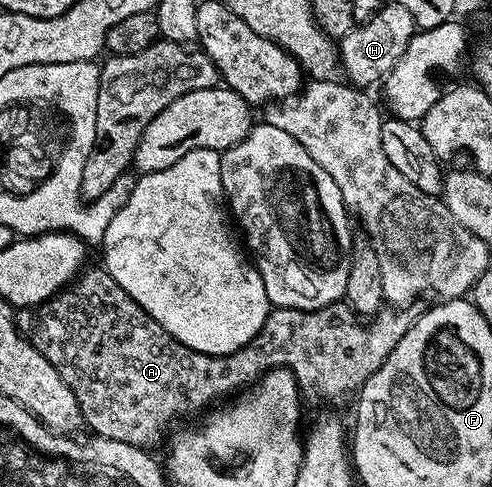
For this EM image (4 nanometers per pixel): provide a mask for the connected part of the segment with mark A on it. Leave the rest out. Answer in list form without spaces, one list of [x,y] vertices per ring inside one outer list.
[[[85,270],[75,282],[65,287],[64,290],[59,291],[53,299],[47,299],[45,303],[40,304],[38,307],[17,310],[16,325],[20,328],[20,332],[24,334],[24,338],[29,339],[34,345],[34,349],[38,349],[38,353],[42,353],[46,357],[46,361],[50,361],[50,365],[54,365],[54,369],[58,369],[62,381],[66,381],[66,385],[70,385],[74,397],[78,397],[78,405],[84,414],[85,424],[87,424],[89,428],[92,426],[93,429],[96,430],[93,432],[95,432],[99,438],[126,441],[126,445],[134,445],[135,447],[143,447],[145,449],[152,449],[155,443],[162,442],[164,439],[164,430],[166,430],[179,415],[192,415],[195,411],[200,410],[200,412],[203,412],[205,409],[219,404],[225,397],[235,396],[237,393],[251,388],[269,369],[287,369],[291,371],[292,374],[296,376],[297,384],[299,384],[305,392],[307,392],[306,390],[317,391],[318,394],[325,395],[328,399],[340,399],[350,391],[352,391],[352,393],[359,392],[360,388],[364,386],[364,382],[383,365],[386,361],[386,357],[390,357],[394,345],[398,345],[398,341],[402,341],[402,337],[412,327],[413,323],[416,322],[418,314],[417,308],[414,309],[412,305],[404,305],[399,309],[384,309],[371,321],[365,322],[368,324],[363,327],[362,324],[356,323],[356,321],[358,321],[357,316],[354,314],[352,308],[347,305],[329,305],[316,311],[299,311],[297,308],[276,307],[275,309],[269,310],[262,329],[245,347],[229,355],[207,355],[206,353],[198,353],[194,349],[182,345],[173,335],[166,333],[166,329],[162,329],[162,325],[158,325],[158,321],[154,321],[154,317],[150,317],[150,313],[146,313],[146,309],[142,309],[142,305],[138,305],[138,301],[134,301],[134,297],[130,297],[130,293],[126,293],[126,289],[122,289],[122,285],[118,285],[118,281],[114,281],[114,277],[108,274],[107,270],[99,270],[100,271]]]

